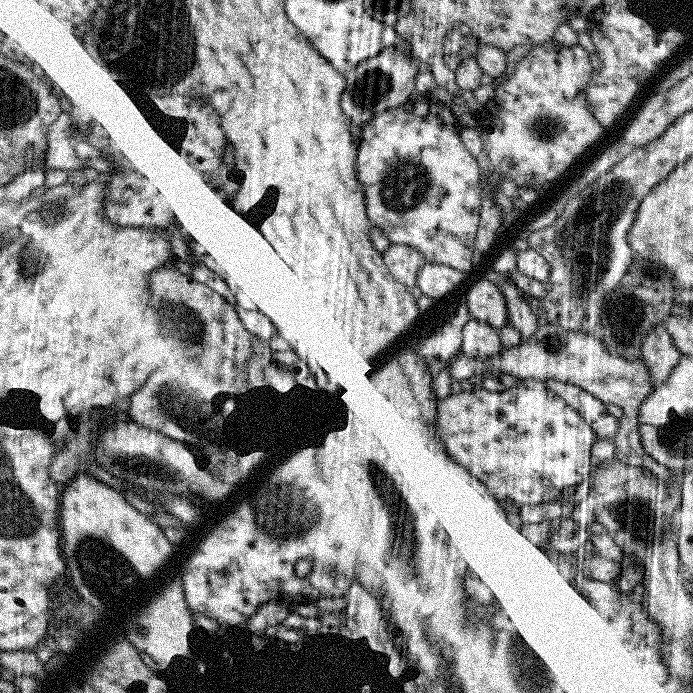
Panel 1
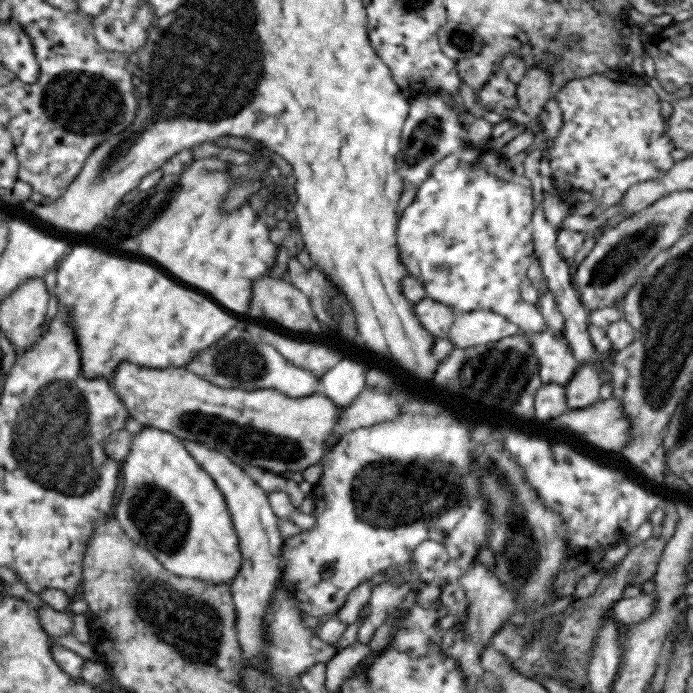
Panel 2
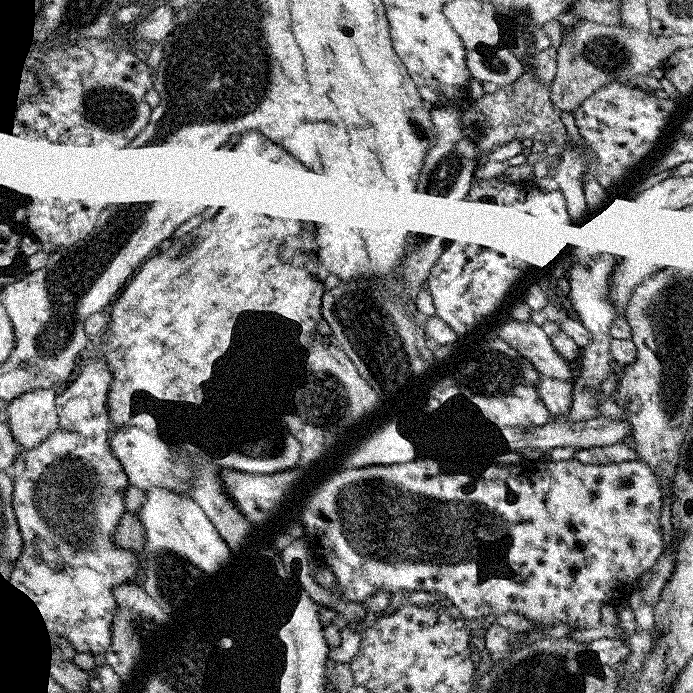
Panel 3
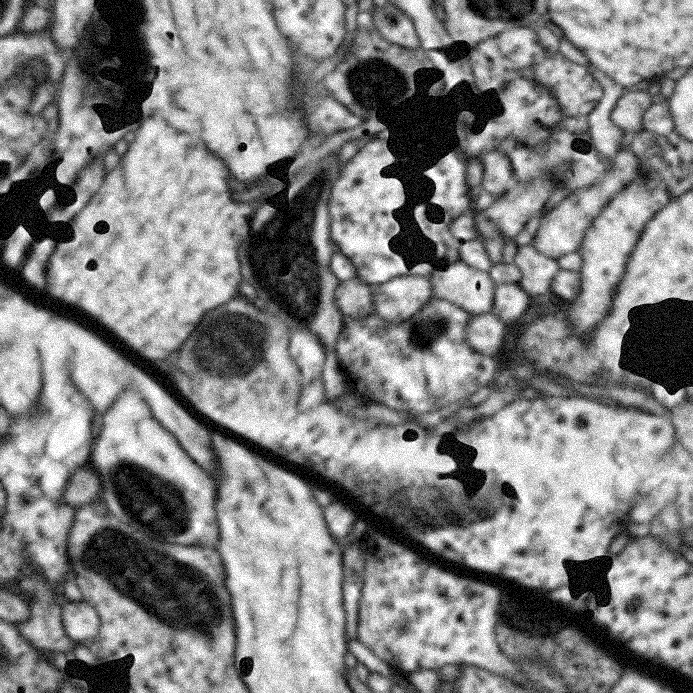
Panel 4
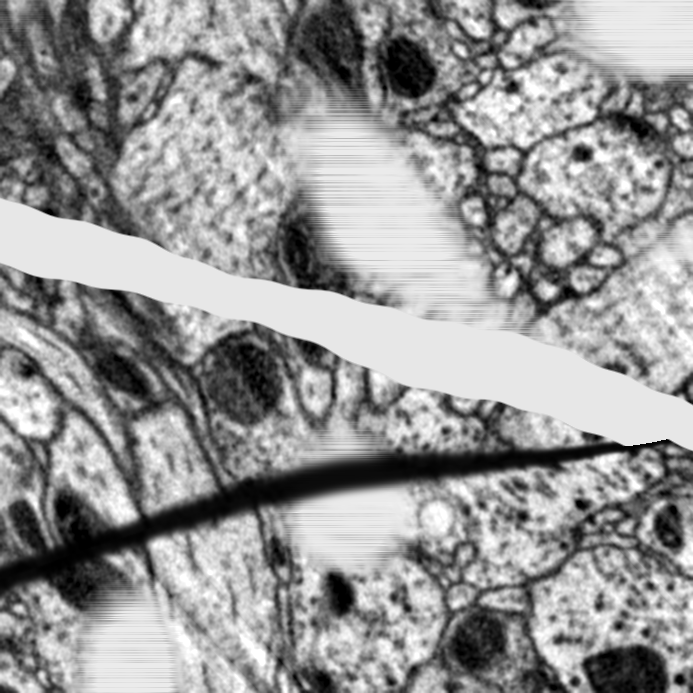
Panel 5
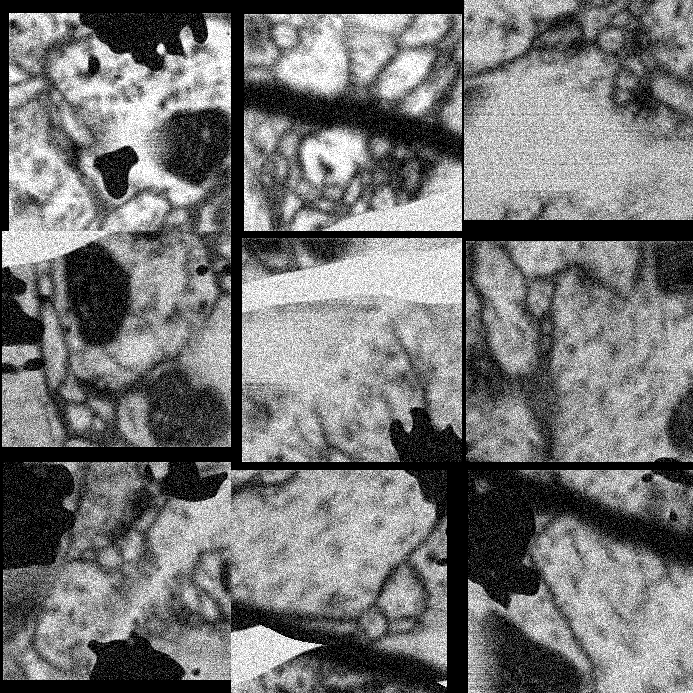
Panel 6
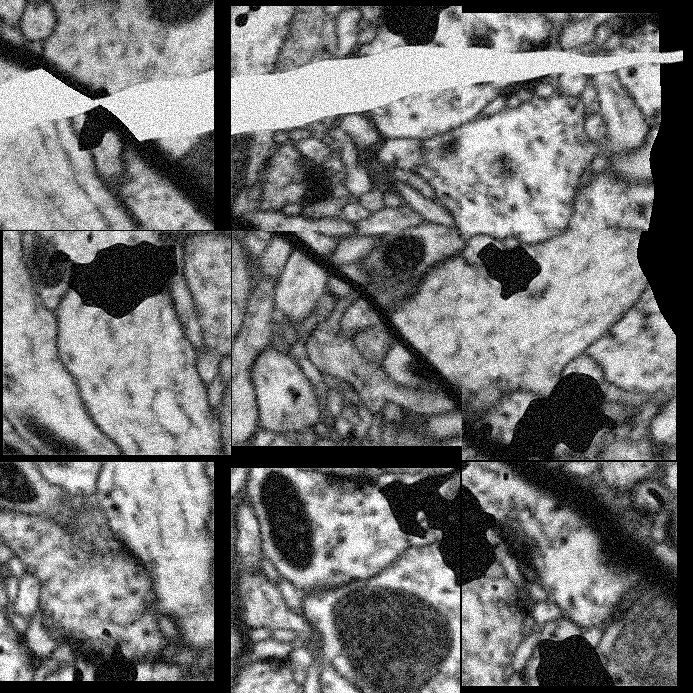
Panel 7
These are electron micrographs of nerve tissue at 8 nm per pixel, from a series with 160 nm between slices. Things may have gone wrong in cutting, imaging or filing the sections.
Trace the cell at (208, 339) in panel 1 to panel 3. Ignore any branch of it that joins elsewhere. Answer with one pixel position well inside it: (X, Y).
(325, 403)

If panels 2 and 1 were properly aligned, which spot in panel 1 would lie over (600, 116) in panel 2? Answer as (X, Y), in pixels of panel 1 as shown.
(544, 87)

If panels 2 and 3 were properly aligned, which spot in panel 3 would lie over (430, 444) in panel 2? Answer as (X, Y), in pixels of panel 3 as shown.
(416, 491)

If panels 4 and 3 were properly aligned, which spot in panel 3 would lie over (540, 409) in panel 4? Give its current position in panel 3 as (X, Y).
(593, 470)

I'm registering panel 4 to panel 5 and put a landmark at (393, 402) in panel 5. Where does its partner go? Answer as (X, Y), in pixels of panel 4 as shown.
(386, 340)

